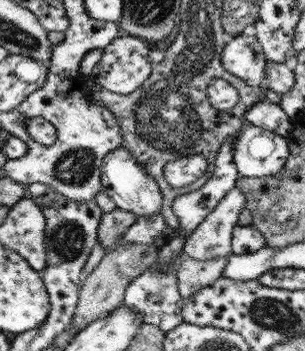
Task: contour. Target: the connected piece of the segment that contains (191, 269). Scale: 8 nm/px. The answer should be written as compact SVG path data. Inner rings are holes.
M182 256L176 273L178 290L182 299L186 300L194 296L199 290L221 277L225 266L228 266L230 256L212 260L196 260Z

